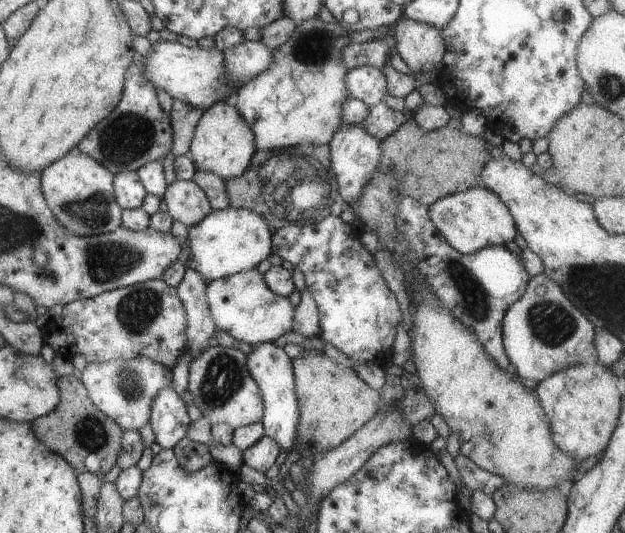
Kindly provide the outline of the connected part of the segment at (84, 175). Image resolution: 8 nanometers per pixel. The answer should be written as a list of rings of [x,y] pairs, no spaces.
[[[74,147],[41,172],[42,194],[56,220],[76,236],[98,236],[121,226],[123,210],[114,198],[114,176],[105,166]]]

